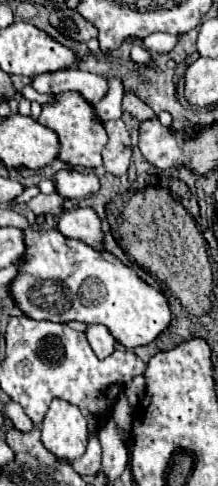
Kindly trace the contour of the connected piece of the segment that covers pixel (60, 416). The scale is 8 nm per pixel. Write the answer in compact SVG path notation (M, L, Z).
M55 398L41 424L43 446L57 458L75 460L87 448L87 420L81 410L61 398Z

